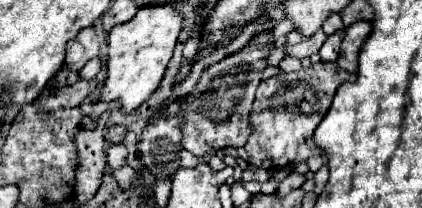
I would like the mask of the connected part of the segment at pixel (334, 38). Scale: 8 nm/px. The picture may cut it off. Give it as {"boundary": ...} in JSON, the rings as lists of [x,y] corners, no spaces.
{"boundary":[[[344,28],[342,30],[338,30],[338,32],[334,32],[334,34],[330,34],[328,38],[326,38],[326,42],[324,42],[324,46],[320,48],[320,58],[322,60],[336,60],[338,58],[338,52],[340,52],[340,42],[342,42],[342,38],[344,38]]]}

